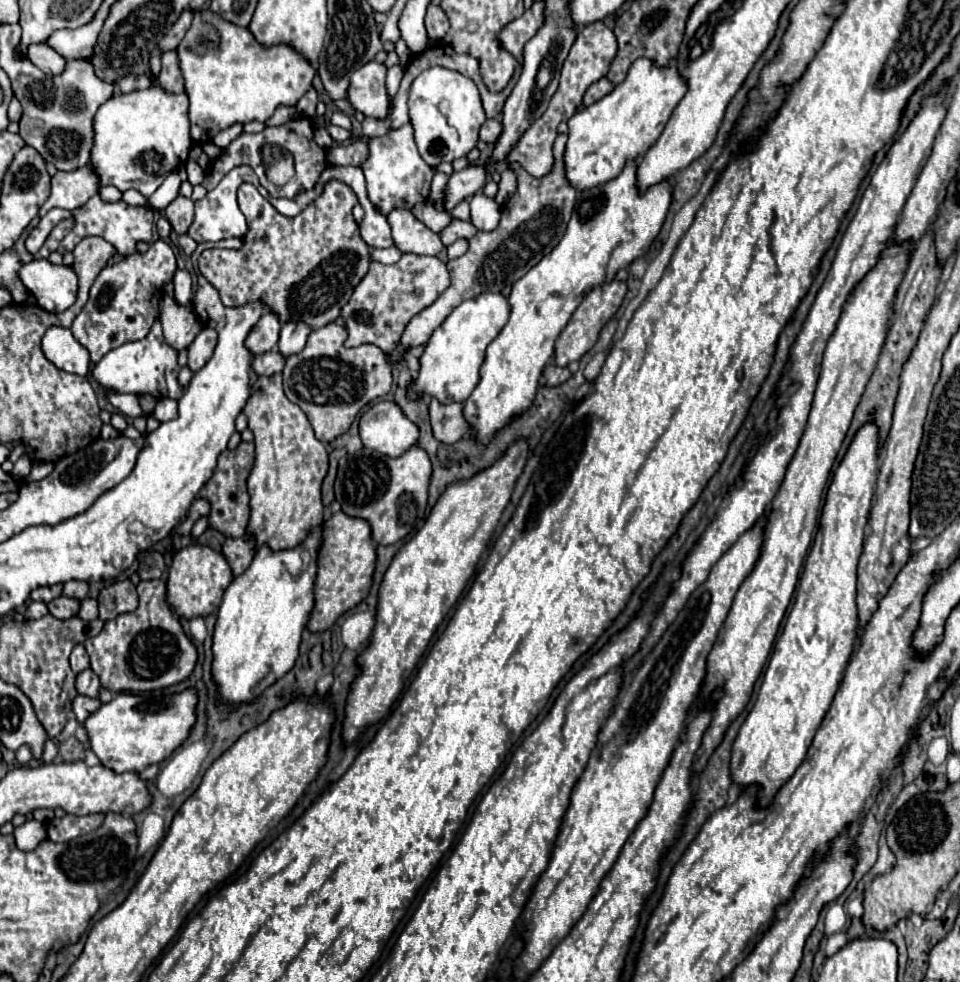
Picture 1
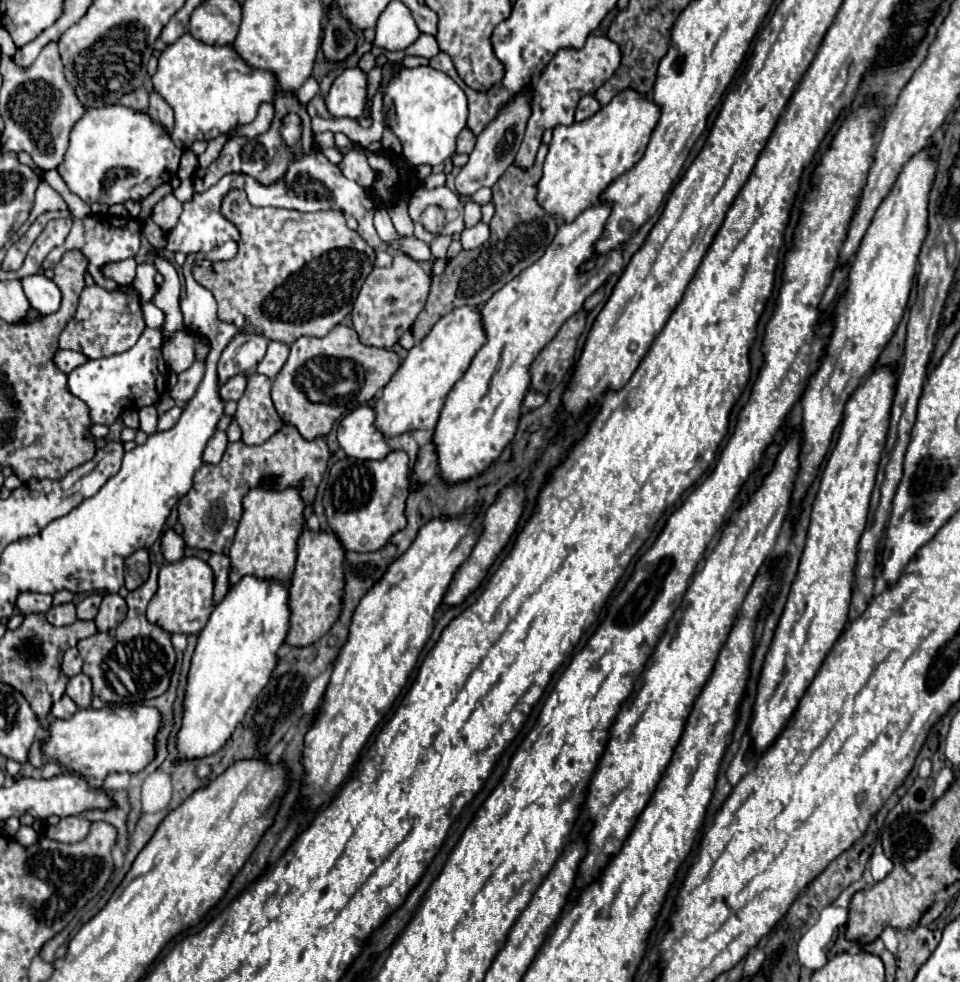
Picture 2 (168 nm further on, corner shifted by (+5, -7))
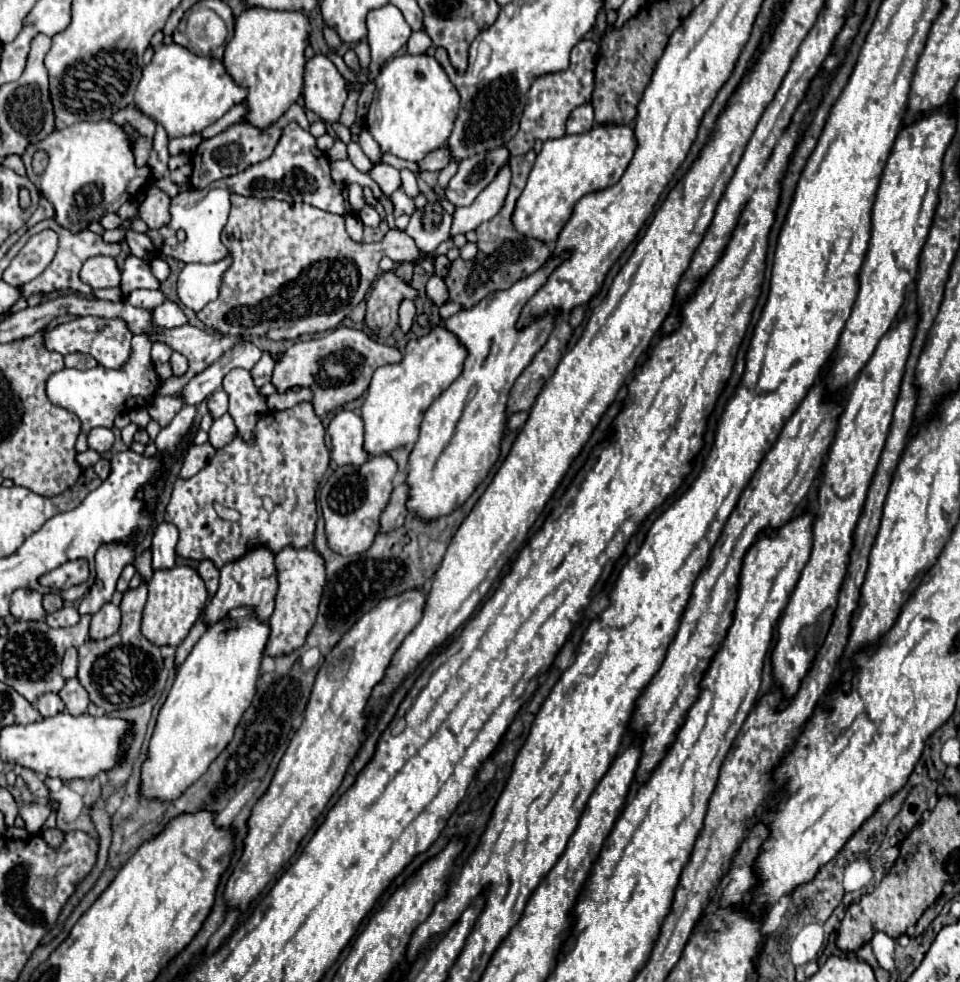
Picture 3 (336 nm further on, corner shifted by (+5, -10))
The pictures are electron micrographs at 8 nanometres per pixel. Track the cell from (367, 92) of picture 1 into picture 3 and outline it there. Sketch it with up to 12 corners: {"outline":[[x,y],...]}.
{"outline":[[327,55],[305,65],[305,105],[323,121],[339,119],[347,79]]}

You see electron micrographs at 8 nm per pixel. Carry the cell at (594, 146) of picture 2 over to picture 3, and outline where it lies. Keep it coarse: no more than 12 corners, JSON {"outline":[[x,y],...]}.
{"outline":[[631,125],[547,139],[513,225],[553,249],[587,193],[615,185]]}

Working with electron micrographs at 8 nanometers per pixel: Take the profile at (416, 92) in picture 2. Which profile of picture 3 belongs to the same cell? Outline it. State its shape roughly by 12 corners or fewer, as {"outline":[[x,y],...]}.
{"outline":[[429,55],[375,77],[367,131],[421,161],[445,145],[459,95]]}

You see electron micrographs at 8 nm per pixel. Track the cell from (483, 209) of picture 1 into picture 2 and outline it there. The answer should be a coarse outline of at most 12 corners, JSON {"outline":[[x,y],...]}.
{"outline":[[489,226],[461,232],[463,250],[479,248],[489,238]]}

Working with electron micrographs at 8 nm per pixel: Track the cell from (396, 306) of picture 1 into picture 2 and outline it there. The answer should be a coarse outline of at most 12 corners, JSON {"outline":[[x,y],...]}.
{"outline":[[405,254],[373,268],[353,306],[361,342],[391,348],[429,296]]}

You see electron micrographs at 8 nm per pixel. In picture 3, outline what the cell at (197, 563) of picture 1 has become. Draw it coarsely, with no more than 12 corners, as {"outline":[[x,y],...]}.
{"outline":[[189,565],[155,571],[143,635],[181,645],[207,589]]}

